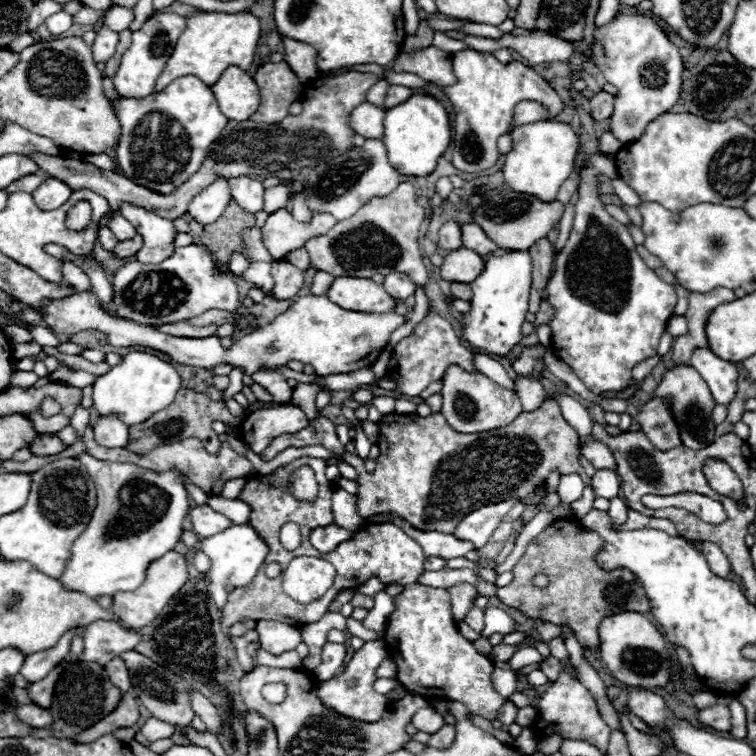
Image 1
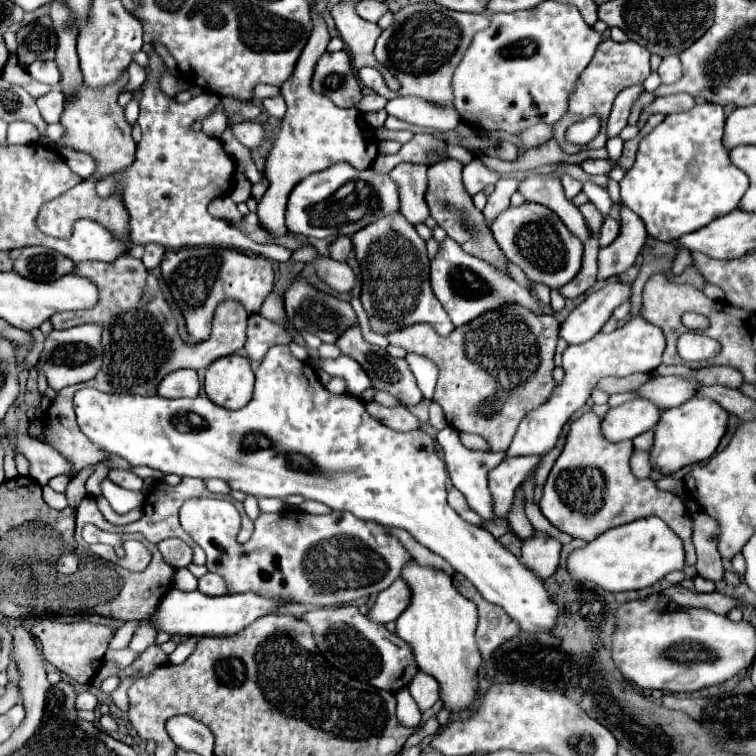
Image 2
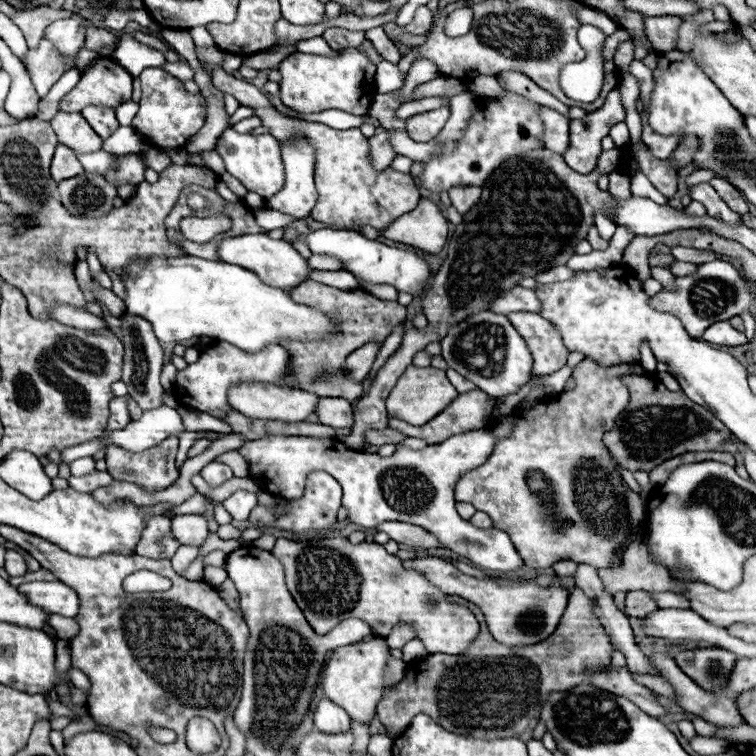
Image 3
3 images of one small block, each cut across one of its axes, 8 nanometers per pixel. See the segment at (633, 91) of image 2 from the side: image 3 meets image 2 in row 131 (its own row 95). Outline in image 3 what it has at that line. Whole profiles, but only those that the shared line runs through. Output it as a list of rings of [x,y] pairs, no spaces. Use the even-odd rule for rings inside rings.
[[[614,88],[604,106],[592,114],[588,114],[582,120],[572,120],[570,122],[570,148],[566,154],[566,162],[572,170],[578,174],[590,174],[598,158],[602,154],[600,140],[608,136],[608,130],[626,118],[626,110],[622,106],[620,90]]]

